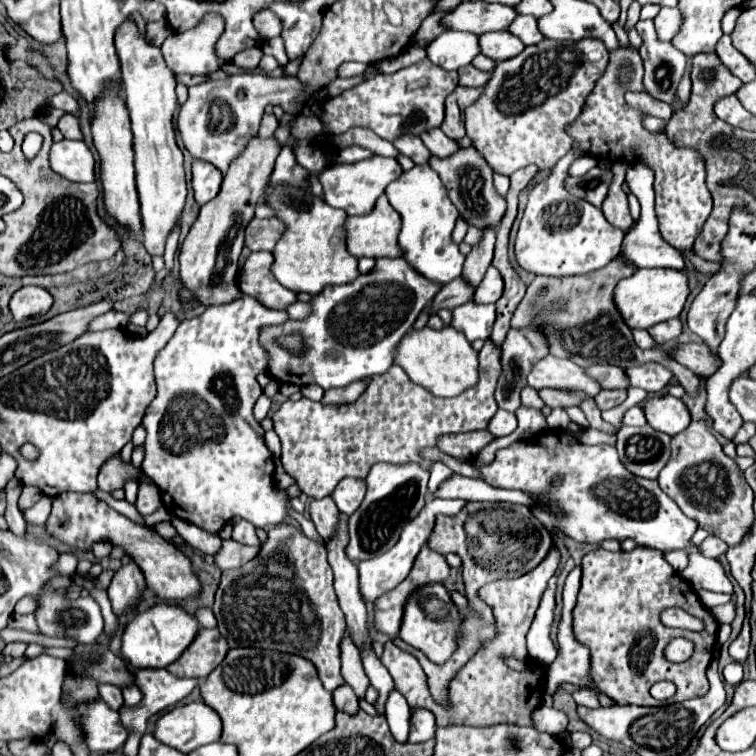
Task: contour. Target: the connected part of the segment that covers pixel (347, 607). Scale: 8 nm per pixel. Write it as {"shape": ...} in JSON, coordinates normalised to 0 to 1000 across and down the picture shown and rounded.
{"shape":[[[450,680],[450,688],[444,693],[442,709],[437,714],[431,714],[434,743],[437,743],[439,757],[442,757],[442,780],[447,786],[450,804],[452,804],[452,810],[458,815],[458,828],[463,833],[463,844],[466,844],[466,849],[468,849],[471,857],[487,857],[487,860],[492,860],[492,847],[489,847],[489,839],[487,839],[487,812],[484,812],[484,802],[481,802],[481,794],[479,794],[476,780],[474,780],[474,749],[455,730],[455,725],[460,720],[460,696],[458,696],[458,688],[460,688],[460,683]]]}

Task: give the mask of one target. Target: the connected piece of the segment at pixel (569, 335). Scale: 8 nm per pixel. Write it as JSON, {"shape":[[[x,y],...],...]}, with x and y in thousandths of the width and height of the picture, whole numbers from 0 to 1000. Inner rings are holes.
{"shape":[[[817,339],[802,354],[767,365],[709,365],[698,378],[696,392],[677,415],[677,434],[709,431],[725,450],[730,471],[751,474],[770,487],[783,481],[815,481],[820,487],[849,484],[857,479],[876,481],[889,492],[889,497],[902,508],[910,521],[921,521],[926,516],[926,503],[918,497],[918,492],[889,476],[873,460],[847,463],[833,442],[833,434],[823,423],[812,402],[812,381],[823,368],[836,365],[839,357],[841,352],[836,352],[825,339]],[[728,399],[746,399],[746,407],[722,413],[722,405]]]}

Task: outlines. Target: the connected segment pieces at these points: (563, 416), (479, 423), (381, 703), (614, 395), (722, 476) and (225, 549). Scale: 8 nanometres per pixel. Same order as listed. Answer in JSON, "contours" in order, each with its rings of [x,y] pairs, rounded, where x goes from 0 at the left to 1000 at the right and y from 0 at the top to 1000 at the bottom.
{"contours":[[[[733,540],[730,548],[722,553],[722,558],[725,558],[725,566],[735,569],[735,566],[749,566],[754,561],[754,553],[746,540]]],[[[643,450],[632,468],[632,508],[598,529],[577,526],[563,513],[545,508],[526,481],[521,481],[513,492],[495,497],[479,524],[466,534],[429,537],[407,526],[397,526],[392,532],[378,529],[360,550],[361,567],[373,585],[370,611],[376,622],[392,635],[402,653],[410,659],[429,659],[437,656],[447,638],[458,630],[484,632],[489,616],[497,611],[553,611],[561,619],[569,619],[571,611],[556,606],[556,593],[577,590],[577,579],[582,574],[640,569],[659,542],[653,516],[664,492],[661,468],[664,460],[651,450]]],[[[481,868],[479,878],[481,878],[481,886],[489,897],[489,905],[500,913],[501,922],[495,935],[504,946],[508,946],[513,918],[521,913],[519,894],[513,892],[513,886],[505,881],[505,876],[497,868]]],[[[810,516],[810,519],[791,519],[791,524],[786,526],[788,537],[794,542],[807,542],[817,534],[823,534],[828,529],[828,516]]],[[[934,553],[918,556],[905,571],[892,577],[886,587],[886,608],[870,627],[873,646],[907,683],[918,685],[926,698],[934,698],[942,709],[955,712],[966,722],[976,720],[997,690],[997,651],[987,640],[981,622],[955,598],[955,590],[937,566]]],[[[294,714],[294,725],[283,733],[283,746],[291,754],[317,751],[317,746],[325,746],[328,741],[333,741],[333,735],[341,728],[344,725],[328,725],[323,720],[312,720],[310,714]]]]}

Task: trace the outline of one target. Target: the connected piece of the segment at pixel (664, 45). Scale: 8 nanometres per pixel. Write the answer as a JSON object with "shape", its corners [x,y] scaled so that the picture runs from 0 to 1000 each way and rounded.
{"shape":[[[847,26],[841,32],[844,45],[849,48],[847,74],[852,79],[852,114],[862,127],[876,135],[889,135],[894,114],[907,95],[910,74],[894,66],[886,56],[870,53],[865,29]]]}

